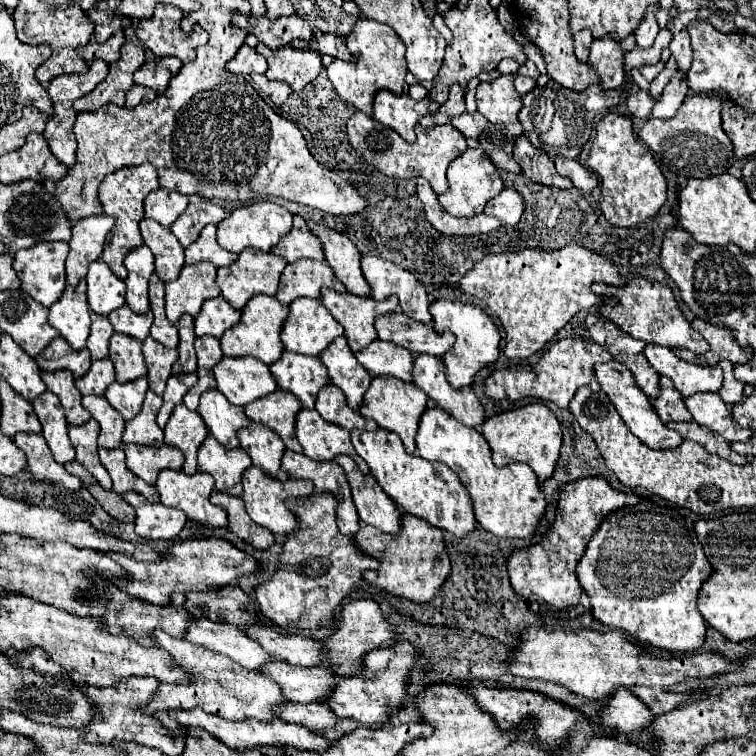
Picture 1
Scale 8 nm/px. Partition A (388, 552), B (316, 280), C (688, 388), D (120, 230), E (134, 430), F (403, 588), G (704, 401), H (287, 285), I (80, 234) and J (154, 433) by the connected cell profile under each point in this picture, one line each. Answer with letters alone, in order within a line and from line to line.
A F
B H
C
D
E J
G
I

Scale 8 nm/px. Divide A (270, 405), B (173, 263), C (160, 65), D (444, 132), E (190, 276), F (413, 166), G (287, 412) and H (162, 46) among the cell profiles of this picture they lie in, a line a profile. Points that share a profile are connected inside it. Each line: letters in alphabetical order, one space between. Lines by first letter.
A G
B
C
D F
E
H

